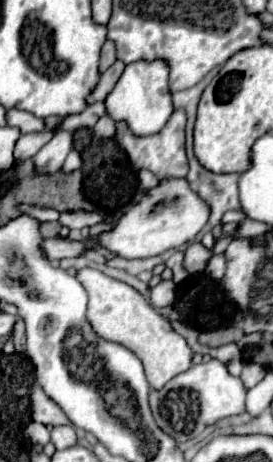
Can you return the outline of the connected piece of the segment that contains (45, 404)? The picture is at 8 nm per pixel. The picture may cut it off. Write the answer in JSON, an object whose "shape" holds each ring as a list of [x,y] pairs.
{"shape":[[[35,387],[31,395],[31,415],[37,423],[43,425],[51,425],[51,427],[71,425],[67,415],[61,411],[61,407],[57,407],[57,403],[53,403],[39,387]]]}

